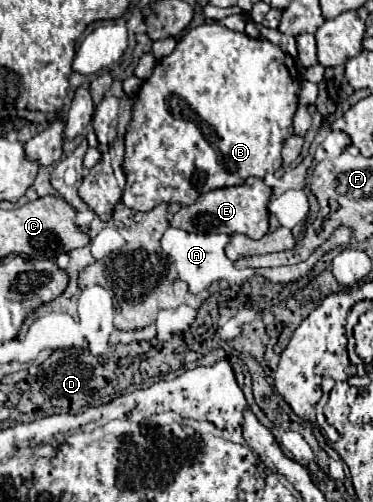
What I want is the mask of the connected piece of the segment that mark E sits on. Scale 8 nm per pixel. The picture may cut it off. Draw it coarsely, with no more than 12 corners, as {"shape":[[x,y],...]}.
{"shape":[[261,178],[201,194],[171,218],[187,232],[267,234]]}

